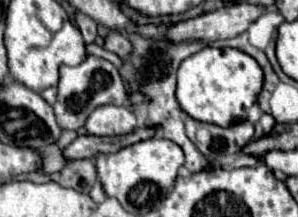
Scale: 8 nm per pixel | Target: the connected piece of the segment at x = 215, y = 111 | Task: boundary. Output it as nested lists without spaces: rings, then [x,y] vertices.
[[[203,48],[201,52],[185,58],[177,72],[177,102],[195,120],[211,122],[217,126],[231,126],[233,122],[247,120],[247,110],[257,102],[263,88],[263,70],[255,58],[237,48]]]

